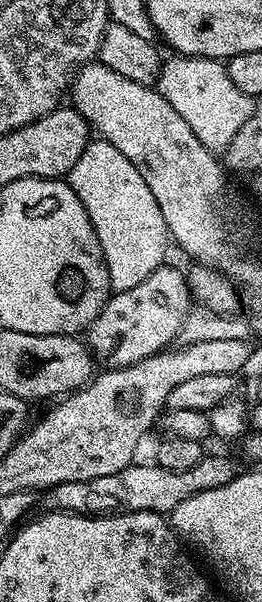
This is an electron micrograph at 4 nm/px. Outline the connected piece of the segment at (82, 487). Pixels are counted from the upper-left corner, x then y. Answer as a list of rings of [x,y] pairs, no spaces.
[[[206,454],[203,455],[200,462],[196,462],[196,466],[179,472],[168,470],[164,466],[157,464],[157,462],[150,462],[150,464],[135,462],[129,464],[124,470],[120,470],[120,474],[104,474],[104,478],[92,478],[88,482],[64,482],[63,484],[58,484],[49,489],[45,496],[47,502],[50,503],[49,507],[51,509],[76,512],[87,516],[104,516],[120,512],[160,512],[169,514],[173,508],[180,506],[180,502],[184,502],[184,498],[192,498],[192,494],[200,494],[204,490],[212,490],[216,486],[224,486],[228,482],[235,480],[237,476],[242,475],[244,464],[241,459],[238,460],[233,460],[230,456],[210,456],[210,454]]]

